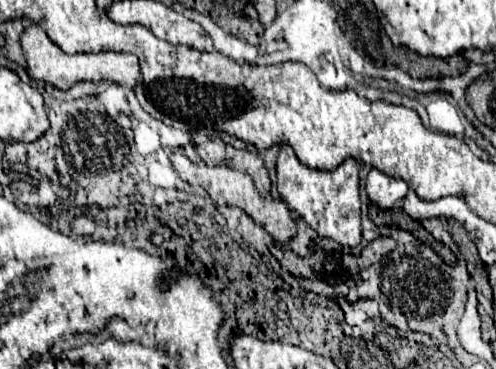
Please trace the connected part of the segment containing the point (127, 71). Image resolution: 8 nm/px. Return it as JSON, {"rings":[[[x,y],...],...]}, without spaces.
{"rings":[[[30,24],[22,36],[20,36],[20,46],[28,64],[28,74],[36,80],[44,80],[60,90],[68,90],[80,80],[90,80],[90,82],[102,82],[110,80],[128,88],[134,88],[136,82],[140,80],[140,66],[138,58],[134,54],[118,54],[118,52],[98,52],[98,54],[66,54],[62,52],[48,36],[44,30],[40,30],[36,24]]]}

